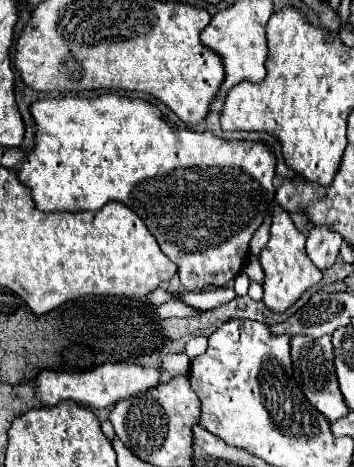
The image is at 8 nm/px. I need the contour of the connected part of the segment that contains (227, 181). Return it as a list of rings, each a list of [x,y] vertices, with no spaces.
[[[103,94],[97,98],[45,98],[45,100],[37,100],[29,106],[29,112],[33,114],[35,120],[35,146],[33,150],[27,154],[27,160],[21,164],[17,178],[19,182],[23,182],[23,186],[27,186],[31,190],[31,198],[35,202],[35,206],[43,212],[77,212],[77,210],[99,210],[103,208],[109,200],[117,200],[123,202],[125,206],[129,206],[149,228],[149,232],[155,236],[157,244],[161,246],[161,250],[167,254],[167,258],[171,258],[177,266],[179,266],[179,280],[183,284],[185,290],[205,290],[207,286],[213,288],[221,288],[227,286],[229,280],[233,280],[239,272],[241,266],[249,254],[249,240],[253,236],[253,232],[263,224],[269,206],[273,202],[275,196],[275,156],[271,152],[271,148],[263,142],[243,142],[243,140],[235,140],[235,142],[227,142],[221,140],[217,136],[213,136],[211,132],[191,132],[191,130],[179,130],[173,128],[167,120],[161,118],[159,110],[145,102],[145,100],[131,100],[125,96],[117,96],[117,94]]]

